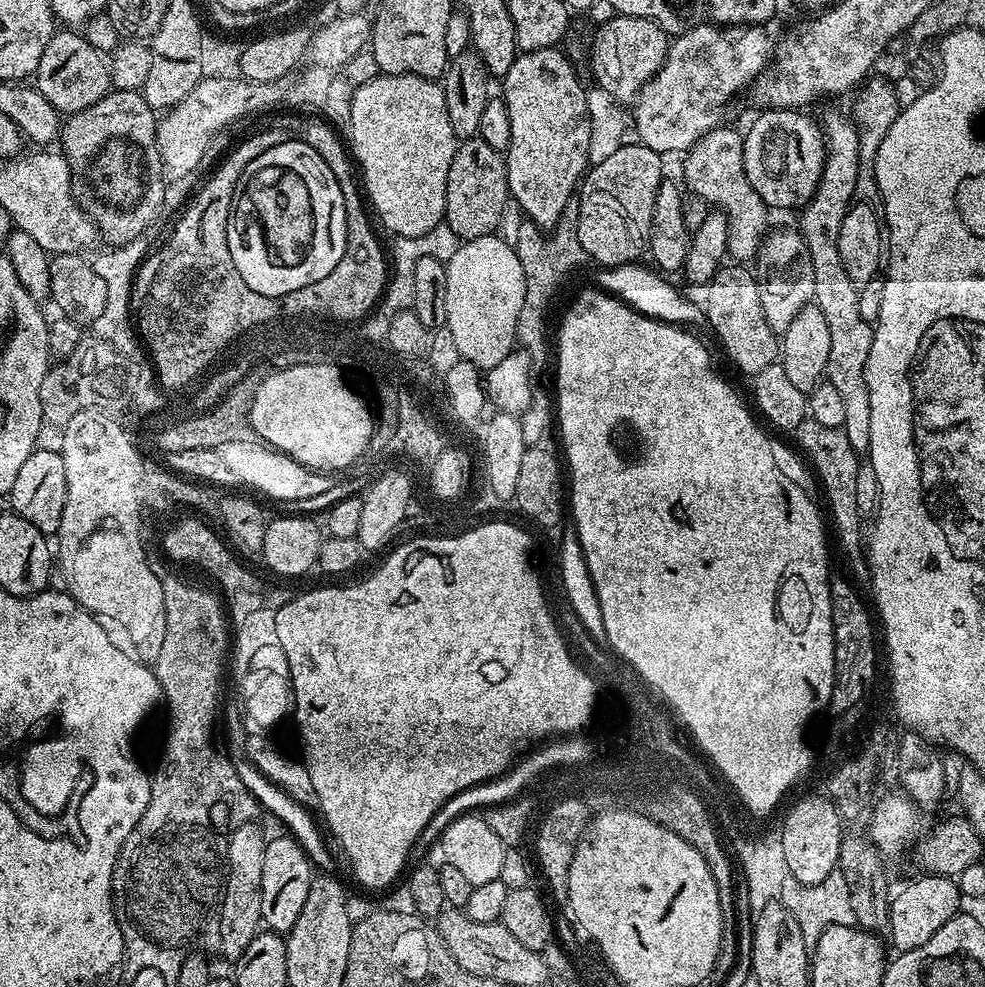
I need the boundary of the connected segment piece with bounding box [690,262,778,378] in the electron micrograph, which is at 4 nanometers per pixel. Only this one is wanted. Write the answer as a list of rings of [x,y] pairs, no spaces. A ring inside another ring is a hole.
[[[732,262],[722,266],[707,284],[697,284],[691,289],[692,301],[700,307],[707,327],[716,331],[724,352],[748,375],[755,378],[766,366],[777,363],[778,336],[770,330],[766,314],[762,314],[762,298],[758,294],[756,277],[747,267]]]

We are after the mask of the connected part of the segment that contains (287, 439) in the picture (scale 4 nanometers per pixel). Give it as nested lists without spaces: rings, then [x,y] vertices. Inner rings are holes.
[[[309,363],[295,366],[292,372],[279,372],[261,389],[260,397],[254,398],[251,417],[257,437],[308,468],[315,468],[317,472],[336,474],[339,468],[350,467],[367,450],[372,440],[374,412],[371,407],[368,409],[367,402],[345,380],[344,372],[337,374]]]

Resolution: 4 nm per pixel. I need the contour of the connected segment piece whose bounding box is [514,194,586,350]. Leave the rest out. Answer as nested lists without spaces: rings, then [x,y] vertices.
[[[574,194],[570,202],[566,202],[566,210],[558,218],[555,228],[545,234],[534,221],[524,218],[516,228],[514,247],[518,260],[525,274],[525,302],[518,318],[516,335],[525,349],[540,348],[544,344],[544,311],[552,300],[552,295],[560,288],[560,283],[579,266],[585,263],[582,242],[578,242],[578,206],[579,195]]]

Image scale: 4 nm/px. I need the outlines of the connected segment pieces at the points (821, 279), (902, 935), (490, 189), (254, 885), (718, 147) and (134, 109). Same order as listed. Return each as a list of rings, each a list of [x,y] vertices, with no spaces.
[[[828,112],[819,117],[824,134],[825,164],[817,190],[799,213],[798,231],[804,237],[806,250],[810,250],[810,266],[814,266],[813,301],[826,318],[830,329],[830,358],[826,373],[827,383],[833,384],[842,397],[846,422],[844,433],[850,438],[850,446],[858,454],[867,453],[870,446],[870,390],[866,382],[866,358],[870,358],[873,325],[862,318],[858,310],[860,288],[846,274],[842,266],[842,254],[838,254],[838,230],[842,230],[842,218],[854,203],[855,182],[861,167],[859,134],[851,115]]]
[[[924,874],[921,880],[908,884],[900,893],[891,897],[888,906],[887,935],[892,935],[892,944],[897,953],[909,952],[925,942],[930,942],[950,918],[961,911],[962,897],[959,883],[950,876],[933,876]]]
[[[479,136],[461,141],[456,147],[454,161],[447,175],[444,222],[463,241],[493,235],[509,200],[505,155],[491,149]]]
[[[256,822],[243,824],[228,837],[224,901],[220,907],[220,947],[218,949],[219,955],[224,955],[228,962],[235,962],[242,954],[242,950],[246,950],[250,942],[254,942],[256,933],[262,928],[262,862],[266,859],[268,840],[263,830],[259,828],[260,826]]]
[[[727,126],[715,128],[702,138],[698,138],[698,142],[694,142],[694,146],[683,153],[684,180],[682,179],[682,184],[693,197],[703,200],[713,209],[726,214],[728,219],[728,256],[736,262],[752,262],[755,261],[756,254],[760,251],[764,237],[770,231],[770,225],[768,225],[770,209],[758,196],[753,186],[750,186],[749,179],[746,178],[746,172],[743,170],[743,142],[743,135],[740,132],[736,133],[732,128],[727,128]]]
[[[109,91],[108,95],[102,97],[98,102],[86,106],[86,110],[71,113],[63,121],[62,127],[68,132],[68,149],[63,152],[64,157],[73,166],[83,166],[86,162],[92,161],[92,154],[95,154],[104,145],[104,140],[111,141],[113,138],[126,134],[147,134],[149,130],[156,130],[158,120],[155,115],[153,117],[152,115],[154,115],[154,109],[147,104],[139,91]]]

